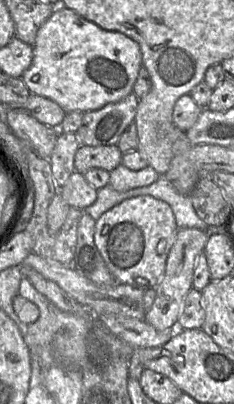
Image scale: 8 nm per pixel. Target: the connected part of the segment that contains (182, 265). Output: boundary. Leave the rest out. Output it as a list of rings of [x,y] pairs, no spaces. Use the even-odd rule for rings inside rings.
[[[188,227],[178,228],[175,242],[166,260],[165,272],[154,288],[156,297],[144,317],[144,320],[156,330],[163,331],[177,324],[178,318],[183,311],[185,297],[193,287],[192,277],[197,257],[204,250],[206,242],[206,230]]]

